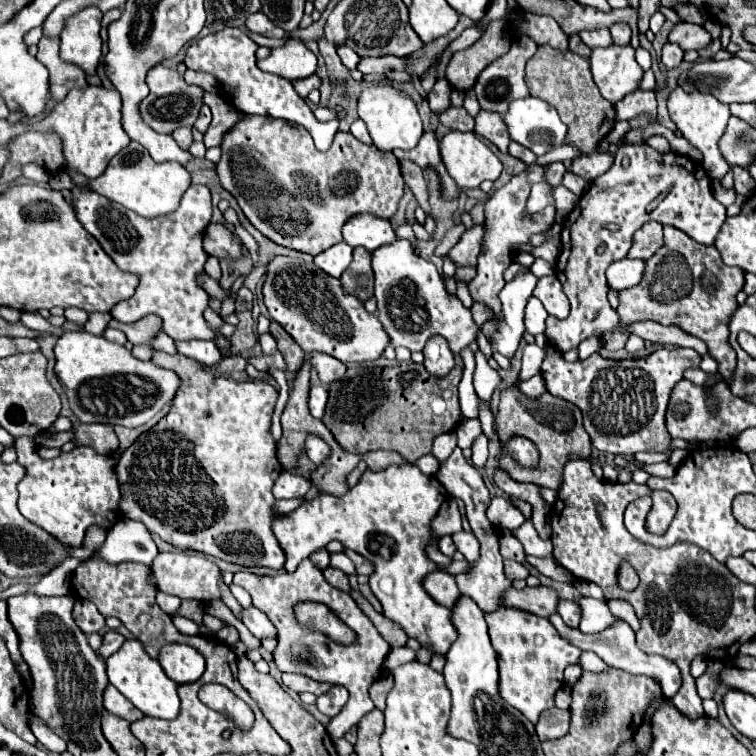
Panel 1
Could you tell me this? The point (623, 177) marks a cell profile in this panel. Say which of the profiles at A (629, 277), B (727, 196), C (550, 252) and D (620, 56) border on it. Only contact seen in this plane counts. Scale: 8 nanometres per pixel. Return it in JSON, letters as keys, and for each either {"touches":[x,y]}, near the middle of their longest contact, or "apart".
{"A":{"touches":[611,266]},"B":{"touches":[715,197]},"C":{"touches":[560,251]},"D":"apart"}

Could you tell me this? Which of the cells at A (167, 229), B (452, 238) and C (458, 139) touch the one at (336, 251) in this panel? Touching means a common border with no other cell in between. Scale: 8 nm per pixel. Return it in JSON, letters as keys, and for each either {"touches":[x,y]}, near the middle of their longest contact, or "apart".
{"A":"apart","B":"apart","C":"apart"}

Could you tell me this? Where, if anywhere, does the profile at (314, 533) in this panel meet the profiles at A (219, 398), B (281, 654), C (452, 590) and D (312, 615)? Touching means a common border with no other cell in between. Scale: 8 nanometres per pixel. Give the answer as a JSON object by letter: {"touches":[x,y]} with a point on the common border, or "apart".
{"A":{"touches":[278,541]},"B":{"touches":[297,566]},"C":{"touches":[430,594]},"D":"apart"}

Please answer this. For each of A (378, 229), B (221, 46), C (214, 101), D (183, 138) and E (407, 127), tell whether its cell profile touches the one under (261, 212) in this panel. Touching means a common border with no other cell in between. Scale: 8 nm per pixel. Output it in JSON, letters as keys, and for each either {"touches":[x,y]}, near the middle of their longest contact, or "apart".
{"A":{"touches":[358,214]},"B":{"touches":[295,124]},"C":{"touches":[229,129]},"D":"apart","E":{"touches":[381,150]}}

